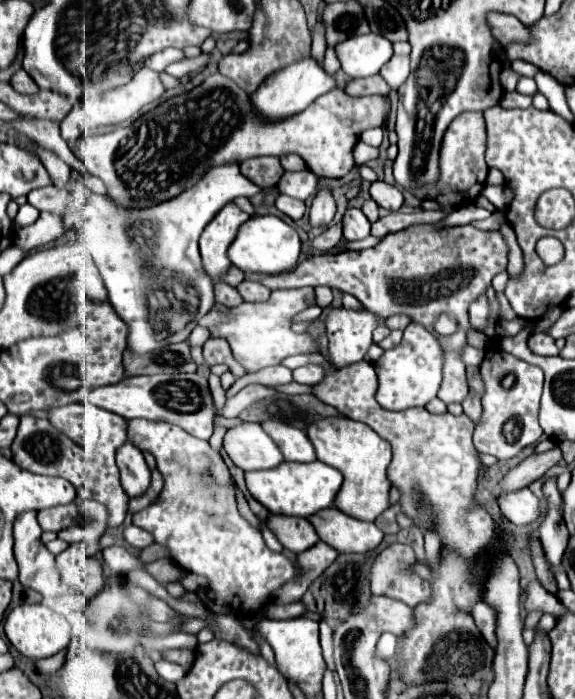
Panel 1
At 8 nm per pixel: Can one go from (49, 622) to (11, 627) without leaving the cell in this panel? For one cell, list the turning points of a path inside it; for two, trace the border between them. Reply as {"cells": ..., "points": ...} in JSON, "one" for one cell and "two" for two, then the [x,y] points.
{"cells":"one","points":[[29,633]]}

